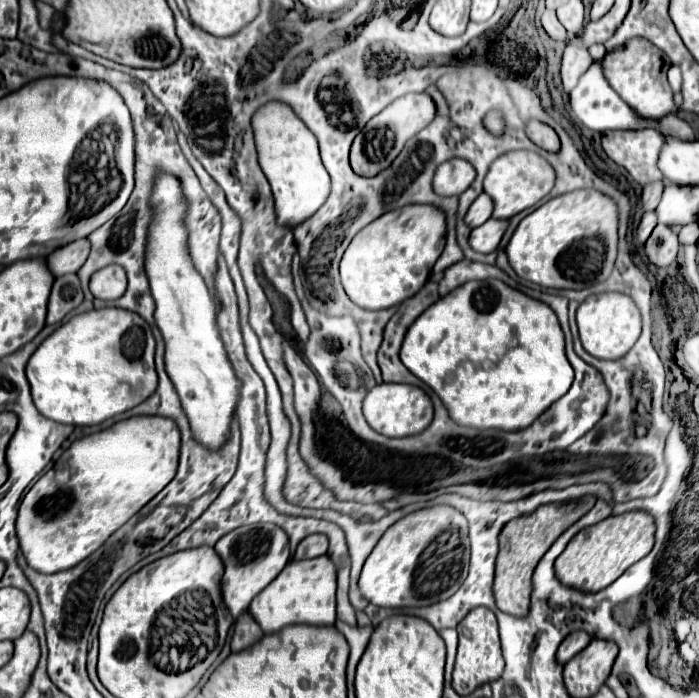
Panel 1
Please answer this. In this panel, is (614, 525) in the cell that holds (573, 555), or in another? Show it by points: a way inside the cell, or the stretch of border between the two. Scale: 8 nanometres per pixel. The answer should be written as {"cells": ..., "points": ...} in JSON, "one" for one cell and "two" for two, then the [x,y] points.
{"cells":"one","points":[[573,556],[586,558]]}

